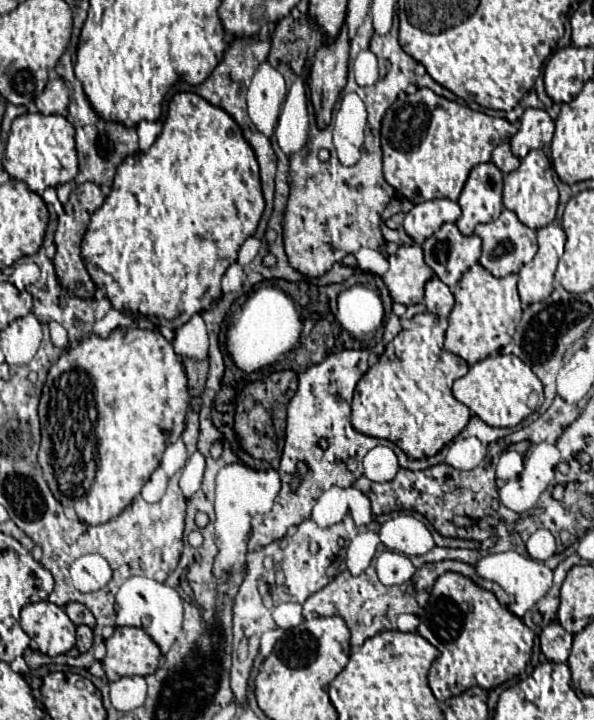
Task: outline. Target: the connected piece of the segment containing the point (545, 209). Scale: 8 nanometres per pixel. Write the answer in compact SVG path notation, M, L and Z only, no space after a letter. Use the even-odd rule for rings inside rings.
M540 149L530 151L522 159L520 167L504 177L504 207L514 211L518 219L530 229L540 229L554 221L558 207L558 189L552 179L552 163L544 151Z

